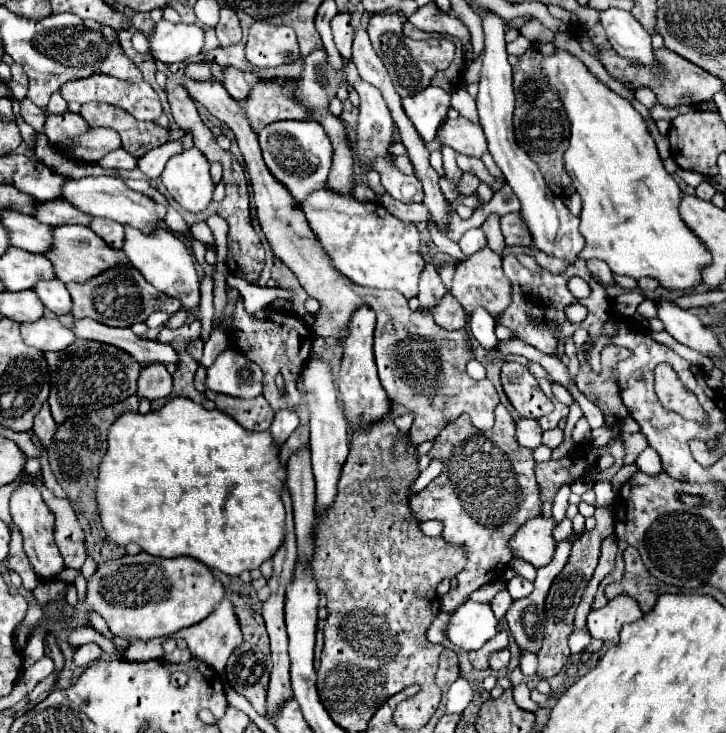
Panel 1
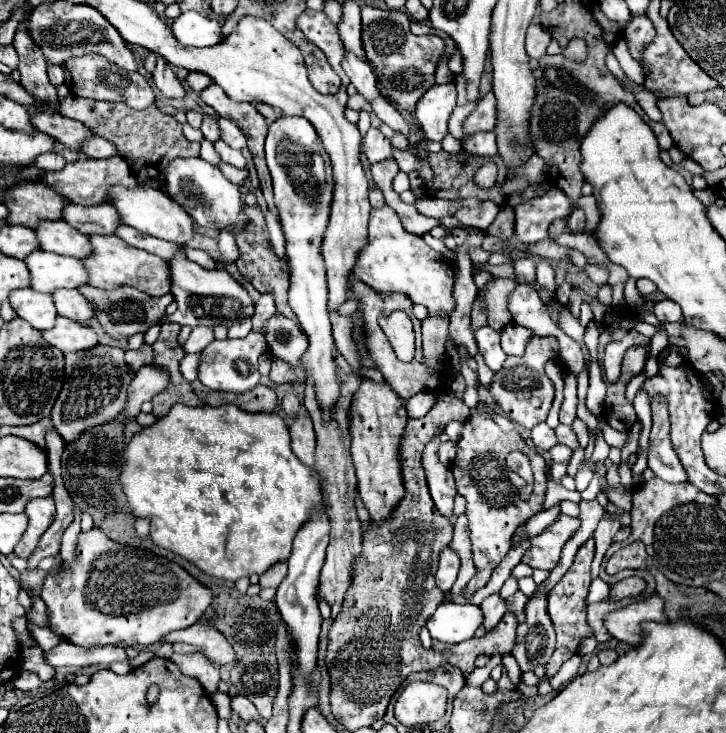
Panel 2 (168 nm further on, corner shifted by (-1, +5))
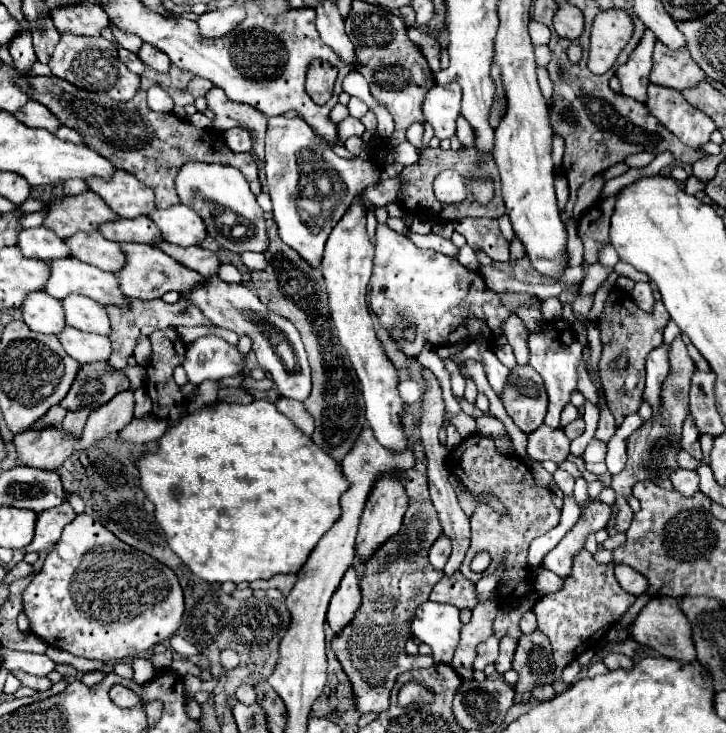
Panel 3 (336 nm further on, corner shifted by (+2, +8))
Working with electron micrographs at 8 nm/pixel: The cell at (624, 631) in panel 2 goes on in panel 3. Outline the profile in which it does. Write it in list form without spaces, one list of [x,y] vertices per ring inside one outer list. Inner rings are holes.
[[[651,599],[635,617],[635,621],[631,623],[631,637],[645,645],[655,649],[657,653],[665,655],[665,657],[677,657],[681,661],[693,661],[695,659],[695,647],[691,641],[691,629],[689,629],[689,621],[687,617],[681,613],[681,609],[677,607],[675,599]]]

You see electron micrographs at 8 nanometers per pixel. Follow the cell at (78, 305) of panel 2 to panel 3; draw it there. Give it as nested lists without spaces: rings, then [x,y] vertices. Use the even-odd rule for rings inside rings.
[[[69,295],[61,301],[63,311],[65,311],[65,321],[67,325],[89,331],[89,333],[99,333],[99,335],[109,335],[109,319],[107,313],[97,301],[89,297],[79,297],[79,295]]]

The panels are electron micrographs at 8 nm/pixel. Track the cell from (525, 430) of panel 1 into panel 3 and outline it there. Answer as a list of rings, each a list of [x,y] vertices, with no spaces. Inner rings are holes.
[[[541,425],[533,433],[529,433],[527,453],[531,459],[537,461],[551,459],[555,463],[561,463],[569,455],[569,439],[565,437],[563,429],[551,429],[547,425]]]

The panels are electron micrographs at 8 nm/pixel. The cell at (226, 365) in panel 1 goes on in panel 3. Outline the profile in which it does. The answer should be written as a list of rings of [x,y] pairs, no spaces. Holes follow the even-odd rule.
[[[199,337],[187,347],[185,363],[187,379],[193,385],[203,381],[221,381],[235,377],[247,369],[247,355],[237,345],[231,345],[219,337]]]

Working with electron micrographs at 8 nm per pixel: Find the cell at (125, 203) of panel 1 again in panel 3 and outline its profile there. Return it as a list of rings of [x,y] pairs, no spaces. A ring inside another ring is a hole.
[[[171,205],[169,209],[155,207],[153,213],[149,213],[149,219],[161,229],[165,241],[173,245],[199,245],[207,235],[201,217],[187,205]]]

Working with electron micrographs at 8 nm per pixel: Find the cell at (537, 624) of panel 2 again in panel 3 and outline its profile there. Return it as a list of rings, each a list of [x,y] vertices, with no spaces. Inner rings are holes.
[[[535,629],[533,633],[523,633],[519,637],[513,669],[519,673],[519,681],[515,685],[515,701],[527,701],[531,697],[531,687],[537,683],[551,683],[553,651],[545,633]]]

